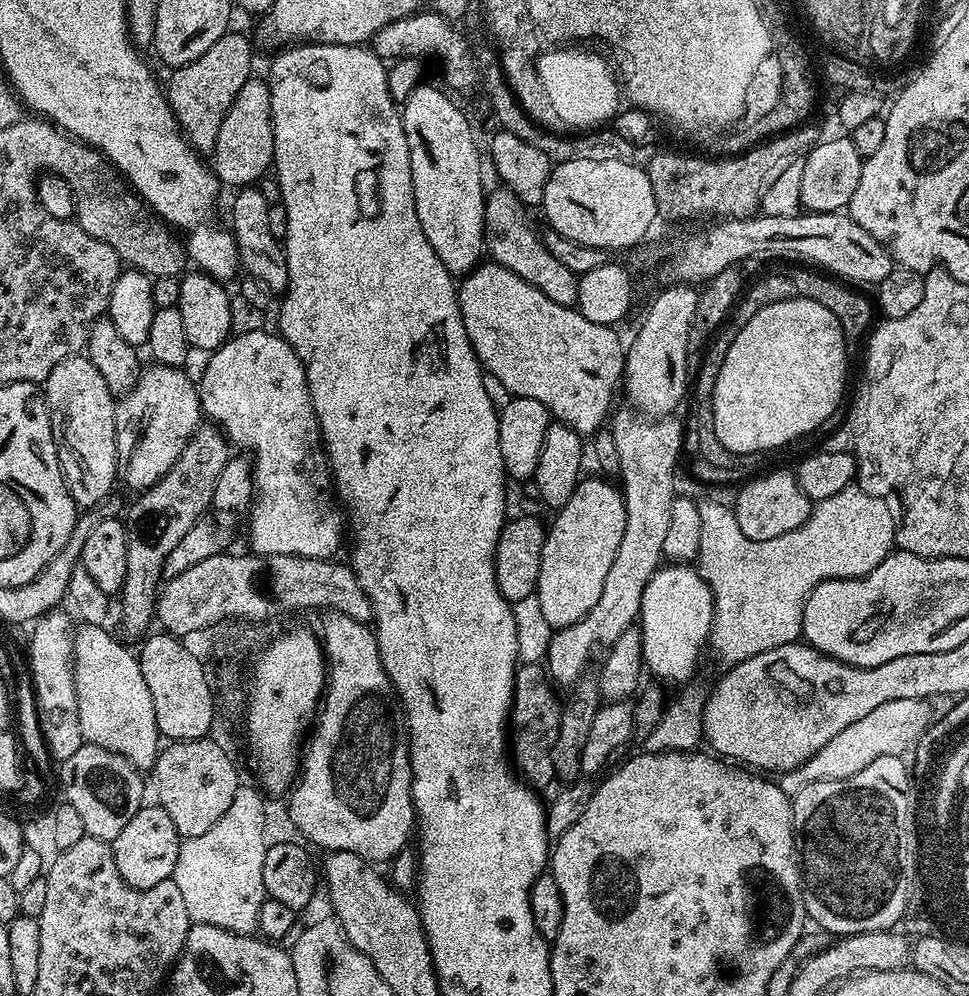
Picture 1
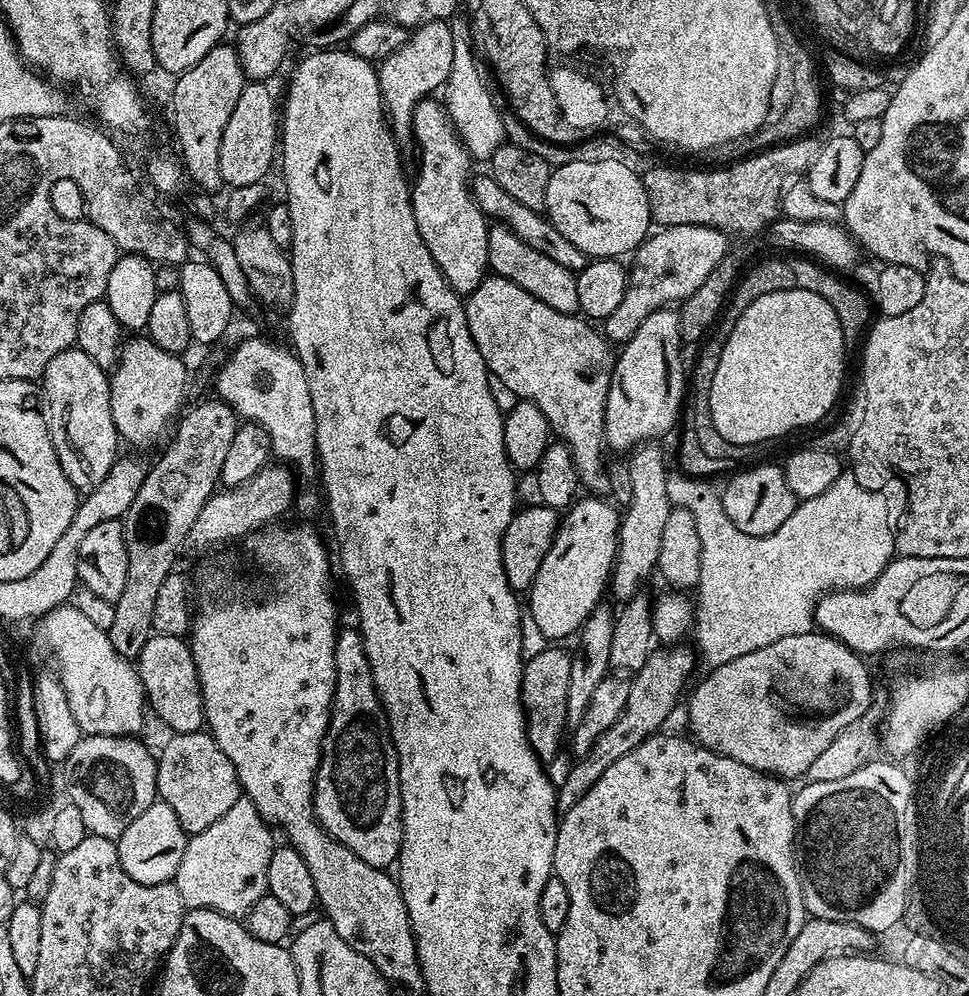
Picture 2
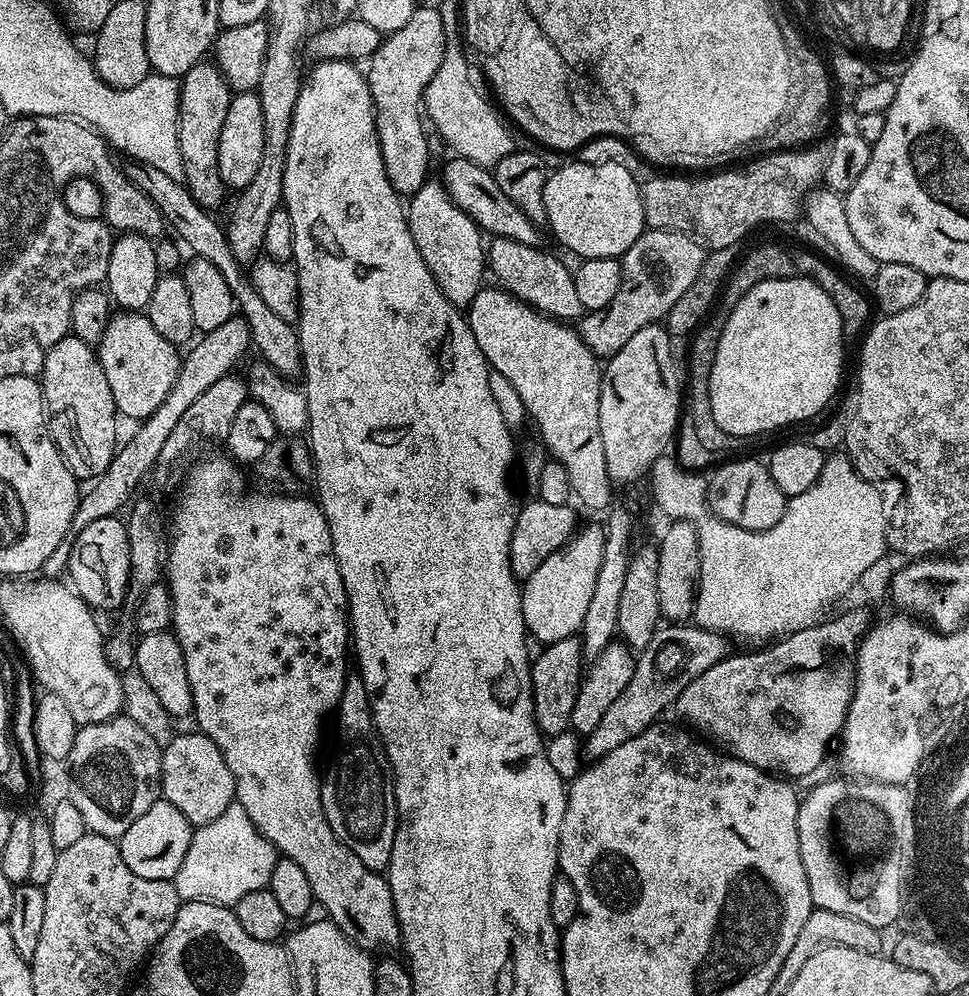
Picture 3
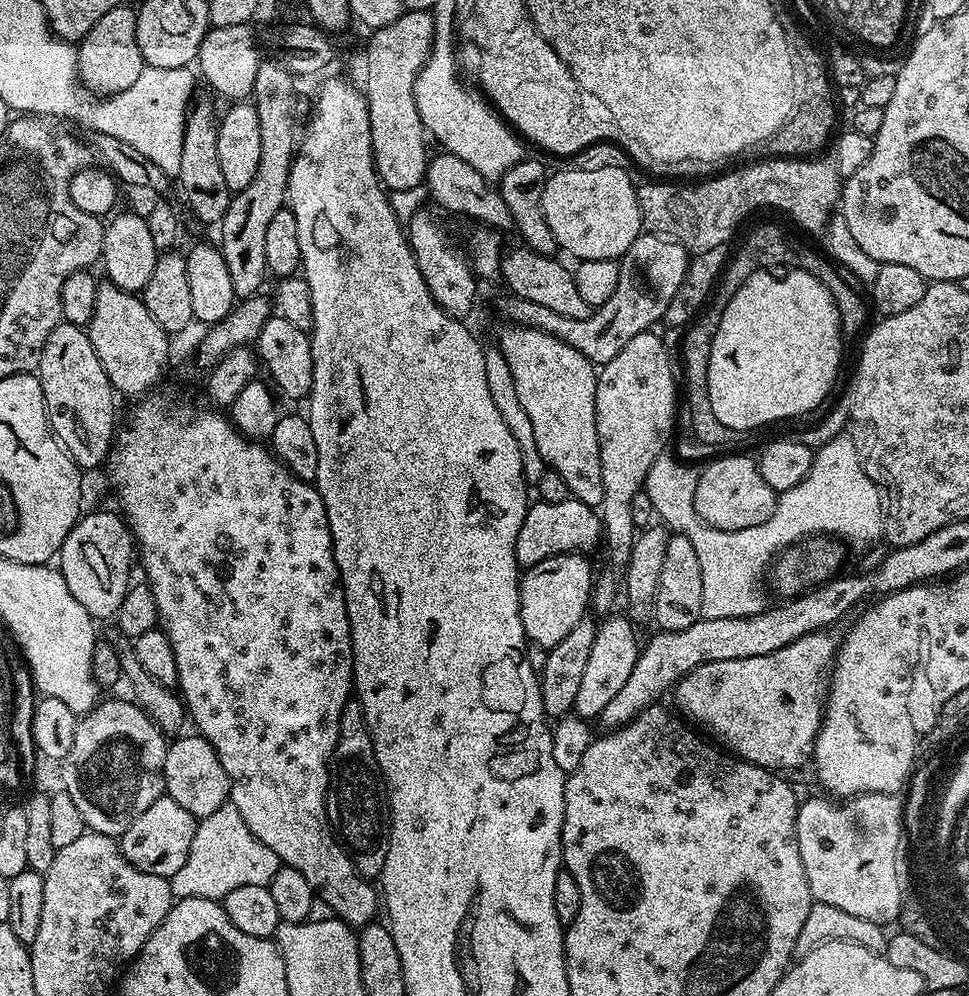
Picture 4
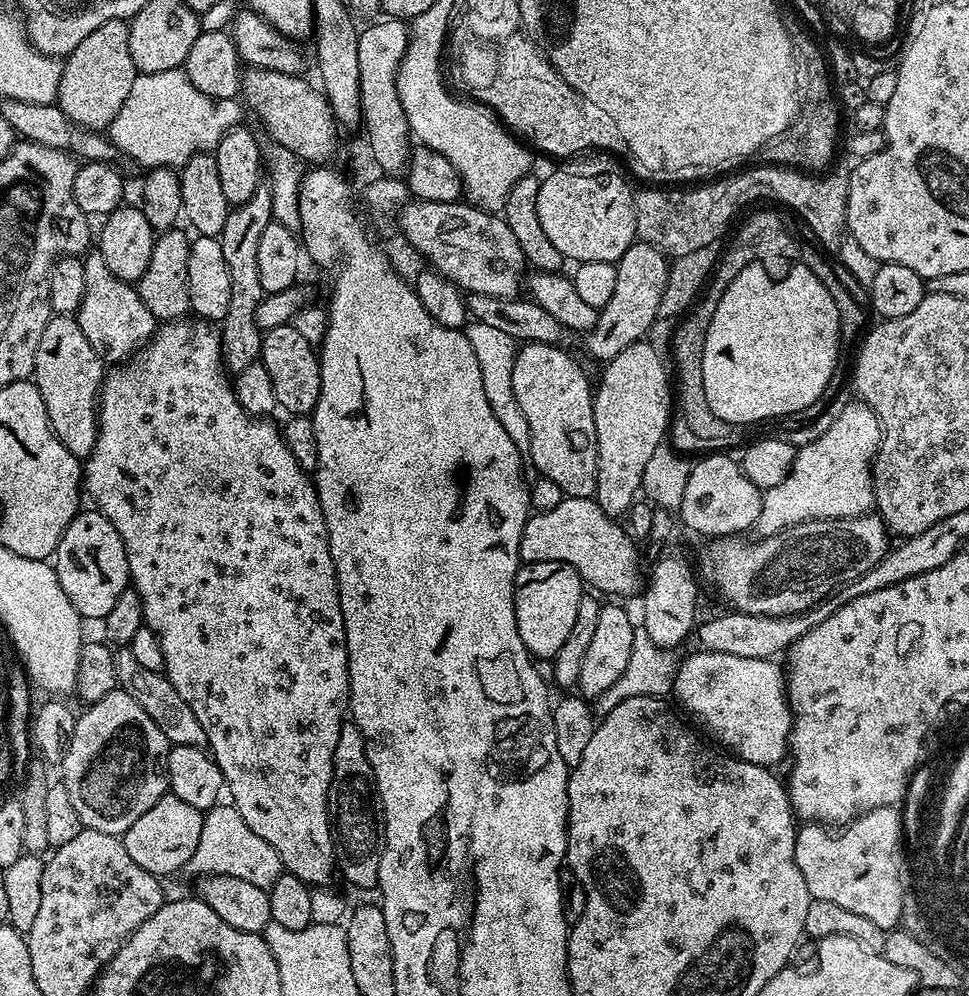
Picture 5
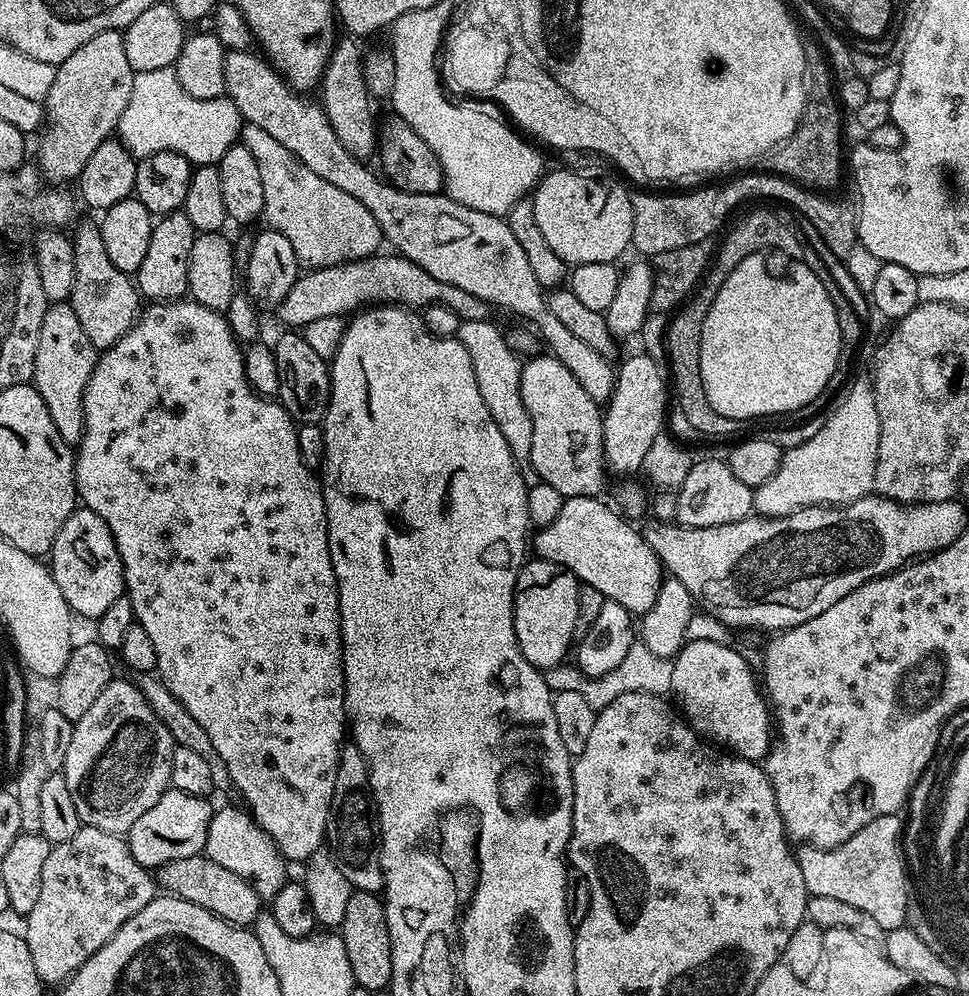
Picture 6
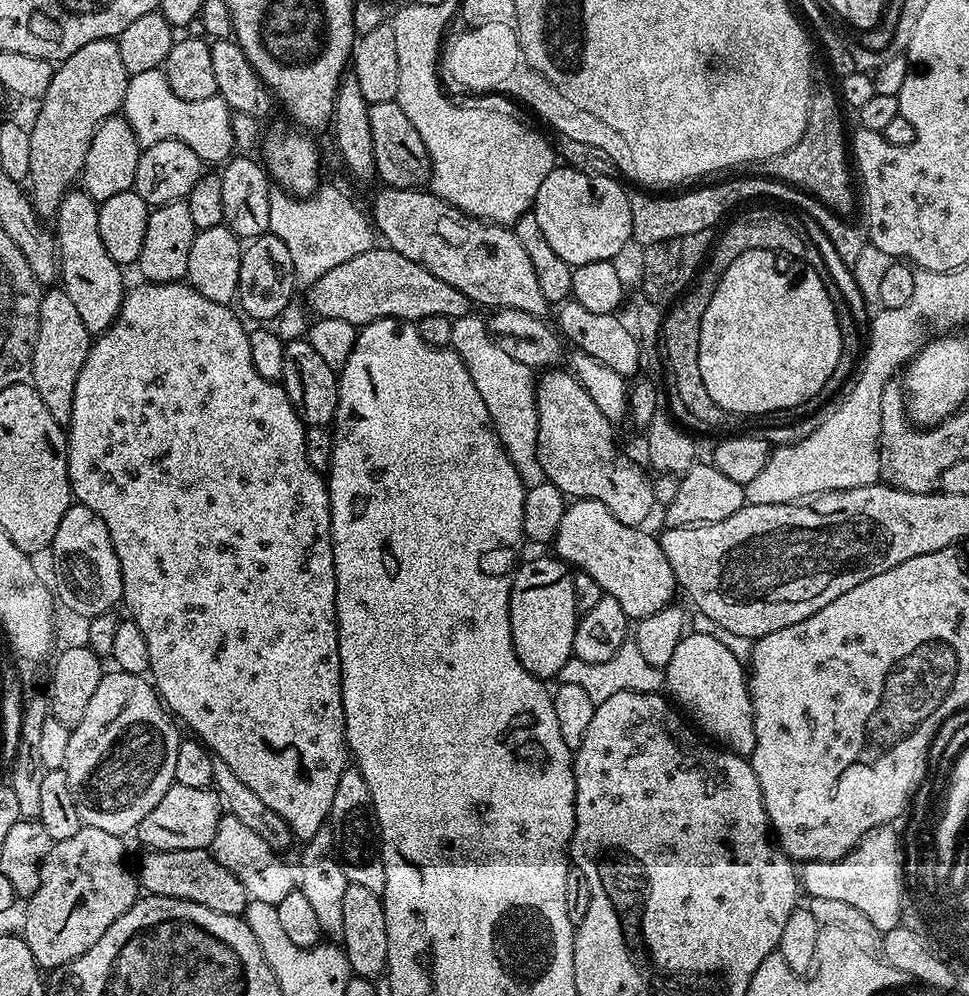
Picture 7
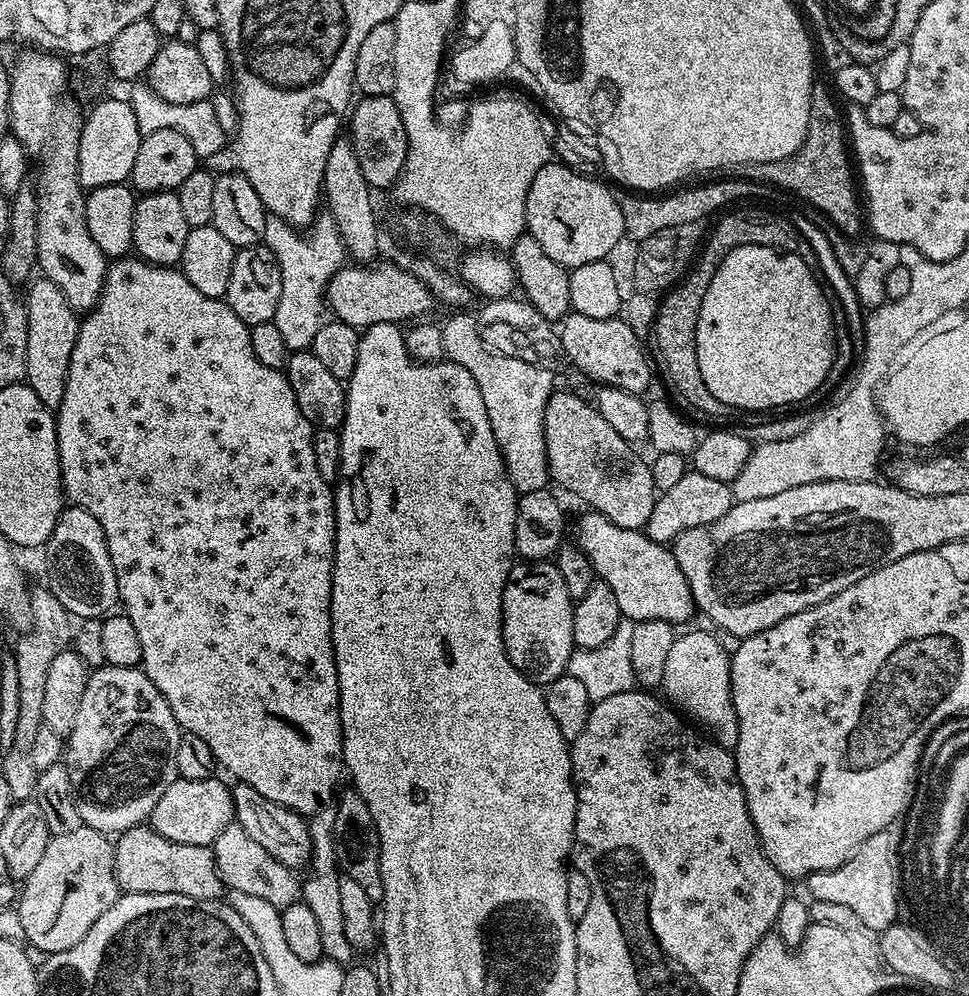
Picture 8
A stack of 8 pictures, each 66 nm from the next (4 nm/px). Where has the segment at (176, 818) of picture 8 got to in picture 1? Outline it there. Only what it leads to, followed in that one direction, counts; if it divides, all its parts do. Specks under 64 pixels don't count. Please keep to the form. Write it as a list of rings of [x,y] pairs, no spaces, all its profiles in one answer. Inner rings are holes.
[[[142,806],[126,826],[122,826],[122,834],[111,841],[112,853],[118,866],[118,874],[124,881],[135,888],[158,886],[158,882],[171,877],[174,866],[178,862],[178,850],[182,837],[174,830],[174,822],[170,822],[170,814],[159,806]]]

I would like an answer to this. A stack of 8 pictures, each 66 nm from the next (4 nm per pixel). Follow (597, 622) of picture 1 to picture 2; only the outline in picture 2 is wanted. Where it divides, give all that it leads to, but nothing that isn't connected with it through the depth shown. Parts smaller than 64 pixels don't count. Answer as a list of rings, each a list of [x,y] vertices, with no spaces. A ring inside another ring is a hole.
[[[649,442],[633,451],[627,457],[634,489],[628,507],[622,512],[620,533],[616,539],[616,561],[612,564],[610,592],[620,602],[626,601],[641,591],[644,579],[657,571],[658,550],[662,550],[662,533],[666,526],[666,518],[672,513],[672,503],[666,494],[666,482],[670,475],[670,467],[664,461],[662,453],[656,449],[655,443]]]

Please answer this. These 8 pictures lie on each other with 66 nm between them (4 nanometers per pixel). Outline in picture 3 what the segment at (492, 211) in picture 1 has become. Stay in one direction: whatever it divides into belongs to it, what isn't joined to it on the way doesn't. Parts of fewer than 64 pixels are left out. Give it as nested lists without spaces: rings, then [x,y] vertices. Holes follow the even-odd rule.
[[[495,237],[486,248],[486,264],[496,275],[495,283],[529,304],[537,312],[551,316],[561,322],[576,322],[585,315],[582,301],[574,287],[573,269],[567,268],[556,256],[551,256],[544,248],[522,246],[510,238]]]

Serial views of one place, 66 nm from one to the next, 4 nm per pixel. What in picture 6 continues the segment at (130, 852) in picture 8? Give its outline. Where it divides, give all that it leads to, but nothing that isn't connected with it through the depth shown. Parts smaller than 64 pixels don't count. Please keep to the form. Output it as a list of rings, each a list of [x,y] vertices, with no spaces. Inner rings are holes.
[[[203,854],[166,862],[158,869],[158,884],[165,893],[194,902],[194,906],[202,906],[202,910],[210,910],[210,914],[231,924],[255,925],[262,911],[262,898],[246,878],[238,878],[238,874],[218,866],[218,862]]]

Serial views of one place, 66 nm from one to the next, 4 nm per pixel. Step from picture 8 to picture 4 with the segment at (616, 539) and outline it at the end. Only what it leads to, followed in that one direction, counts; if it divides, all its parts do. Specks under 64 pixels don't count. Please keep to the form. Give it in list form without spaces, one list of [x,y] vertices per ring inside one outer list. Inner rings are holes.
[[[575,498],[553,504],[536,502],[529,507],[522,530],[518,530],[516,563],[521,569],[532,568],[538,562],[559,556],[562,552],[576,554],[582,550],[579,548],[592,548],[601,540],[601,517],[588,504]]]

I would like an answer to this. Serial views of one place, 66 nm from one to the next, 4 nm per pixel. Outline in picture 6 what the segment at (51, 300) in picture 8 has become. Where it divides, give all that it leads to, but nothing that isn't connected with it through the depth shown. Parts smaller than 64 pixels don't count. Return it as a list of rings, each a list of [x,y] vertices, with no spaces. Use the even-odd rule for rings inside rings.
[[[49,303],[42,318],[42,330],[38,334],[38,350],[34,358],[34,374],[31,383],[38,390],[58,434],[70,445],[79,445],[84,436],[84,391],[86,382],[98,359],[98,349],[86,338],[78,314],[74,314],[71,303]]]

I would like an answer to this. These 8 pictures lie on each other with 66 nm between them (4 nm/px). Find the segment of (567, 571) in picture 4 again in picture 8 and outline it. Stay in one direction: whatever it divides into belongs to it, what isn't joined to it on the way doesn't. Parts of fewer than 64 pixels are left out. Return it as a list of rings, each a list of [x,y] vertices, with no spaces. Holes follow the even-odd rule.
[[[520,562],[513,567],[502,594],[504,645],[510,662],[535,684],[545,686],[565,675],[574,651],[573,607],[555,563]]]

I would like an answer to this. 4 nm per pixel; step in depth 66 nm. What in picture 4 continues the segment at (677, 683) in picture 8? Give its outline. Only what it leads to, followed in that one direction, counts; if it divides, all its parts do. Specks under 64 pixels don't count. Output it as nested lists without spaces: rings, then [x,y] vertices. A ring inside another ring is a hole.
[[[800,642],[789,644],[787,648],[774,654],[758,658],[704,661],[686,673],[676,685],[674,697],[676,696],[677,706],[681,708],[679,711],[689,721],[697,720],[717,745],[723,746],[731,755],[745,760],[748,764],[756,764],[769,770],[798,767],[803,762],[804,756],[806,760],[809,755],[822,719],[820,668],[812,664],[812,652],[808,648],[803,648],[804,646]]]

